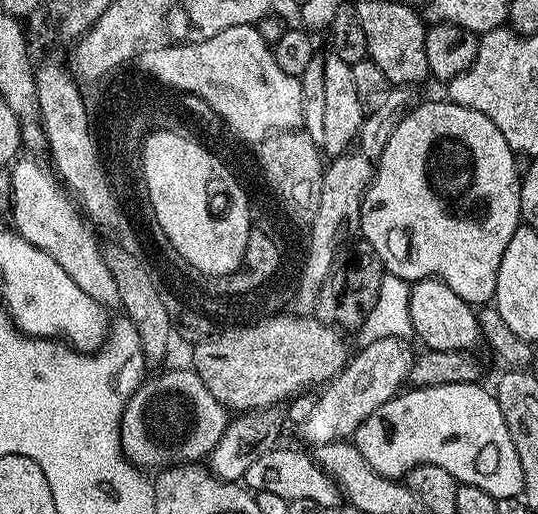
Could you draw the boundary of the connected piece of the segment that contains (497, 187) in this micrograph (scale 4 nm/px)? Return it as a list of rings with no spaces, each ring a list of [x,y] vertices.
[[[443,99],[443,101],[423,100],[410,114],[392,131],[392,139],[388,139],[388,147],[384,147],[382,158],[378,160],[378,170],[374,172],[374,182],[366,189],[362,200],[362,224],[360,226],[361,240],[366,241],[376,255],[380,255],[382,268],[386,273],[396,275],[408,282],[422,281],[426,277],[437,277],[460,299],[464,299],[472,307],[482,307],[493,302],[496,291],[496,275],[500,275],[500,259],[504,259],[504,251],[508,248],[508,242],[516,231],[516,227],[522,221],[520,211],[520,165],[516,162],[516,154],[508,147],[504,135],[500,135],[500,127],[488,119],[488,115],[480,115],[480,111],[472,111],[468,107],[460,107],[455,101]]]

